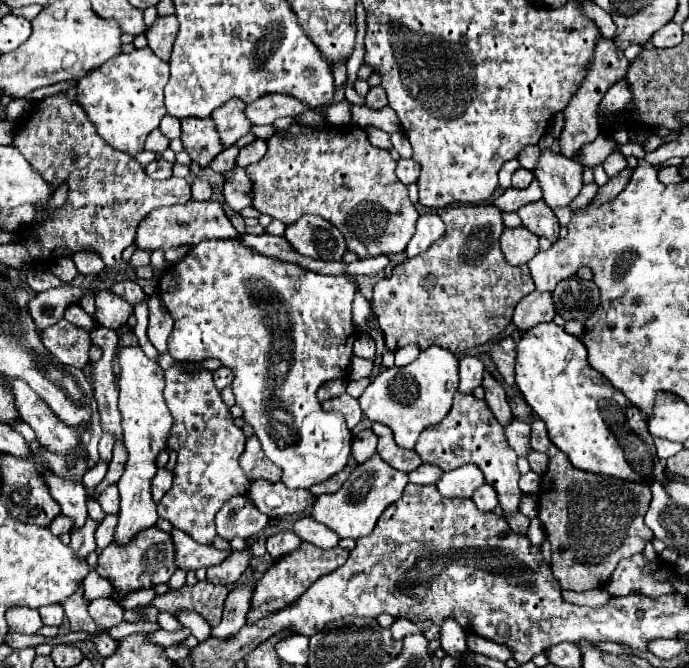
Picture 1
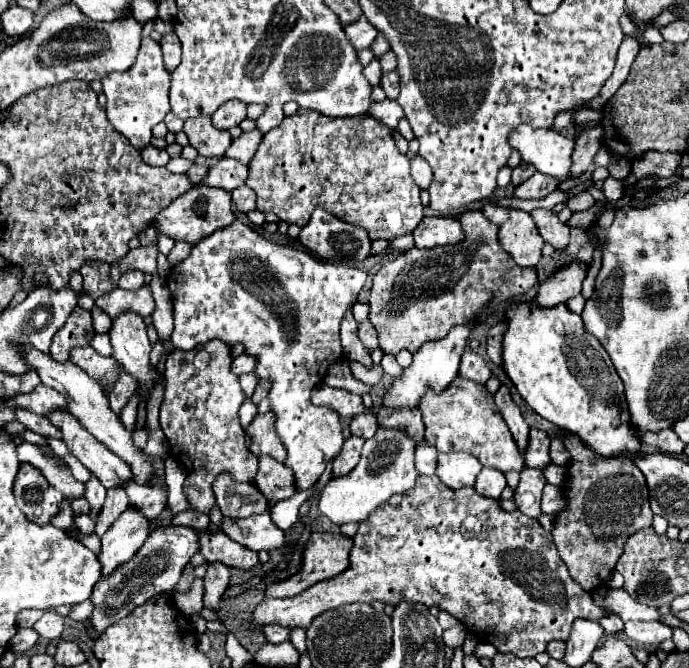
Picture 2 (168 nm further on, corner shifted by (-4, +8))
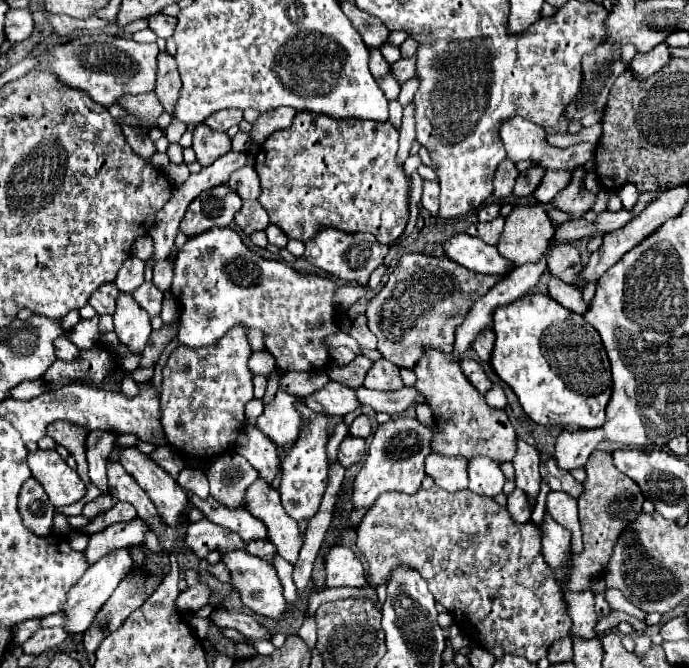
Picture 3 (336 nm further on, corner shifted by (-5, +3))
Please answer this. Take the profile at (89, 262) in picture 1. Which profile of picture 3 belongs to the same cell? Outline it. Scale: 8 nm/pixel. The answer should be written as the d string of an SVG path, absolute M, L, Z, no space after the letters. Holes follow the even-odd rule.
M106 283L90 297L90 305L96 309L98 315L114 315L116 297L118 297L118 287L114 283Z

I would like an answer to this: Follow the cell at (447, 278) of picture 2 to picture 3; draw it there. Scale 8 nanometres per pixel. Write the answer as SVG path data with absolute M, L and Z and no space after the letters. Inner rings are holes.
M420 253L402 255L390 273L386 287L372 297L366 307L368 327L378 337L378 351L384 359L404 369L416 365L424 347L452 353L454 331L464 321L470 303L486 295L498 281L498 275L468 271L446 257L426 257ZM454 311L458 311L456 317L452 317Z

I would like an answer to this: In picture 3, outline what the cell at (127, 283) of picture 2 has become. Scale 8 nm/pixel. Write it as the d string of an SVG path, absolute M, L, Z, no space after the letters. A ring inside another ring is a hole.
M130 257L126 259L126 263L120 267L118 277L116 277L116 287L120 291L132 293L136 287L140 287L144 283L144 261L138 257Z

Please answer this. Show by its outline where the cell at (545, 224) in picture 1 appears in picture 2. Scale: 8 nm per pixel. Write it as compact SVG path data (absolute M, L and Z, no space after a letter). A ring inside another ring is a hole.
M533 210L531 212L541 236L545 242L551 242L555 250L561 250L569 244L569 228L559 222L553 210Z

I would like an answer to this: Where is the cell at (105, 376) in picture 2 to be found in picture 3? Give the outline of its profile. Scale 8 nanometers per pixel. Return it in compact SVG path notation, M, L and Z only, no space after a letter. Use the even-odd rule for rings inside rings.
M60 335L56 341L54 341L54 347L56 347L56 357L62 359L62 361L72 361L80 355L80 351L76 349L76 345L72 345L66 335Z

